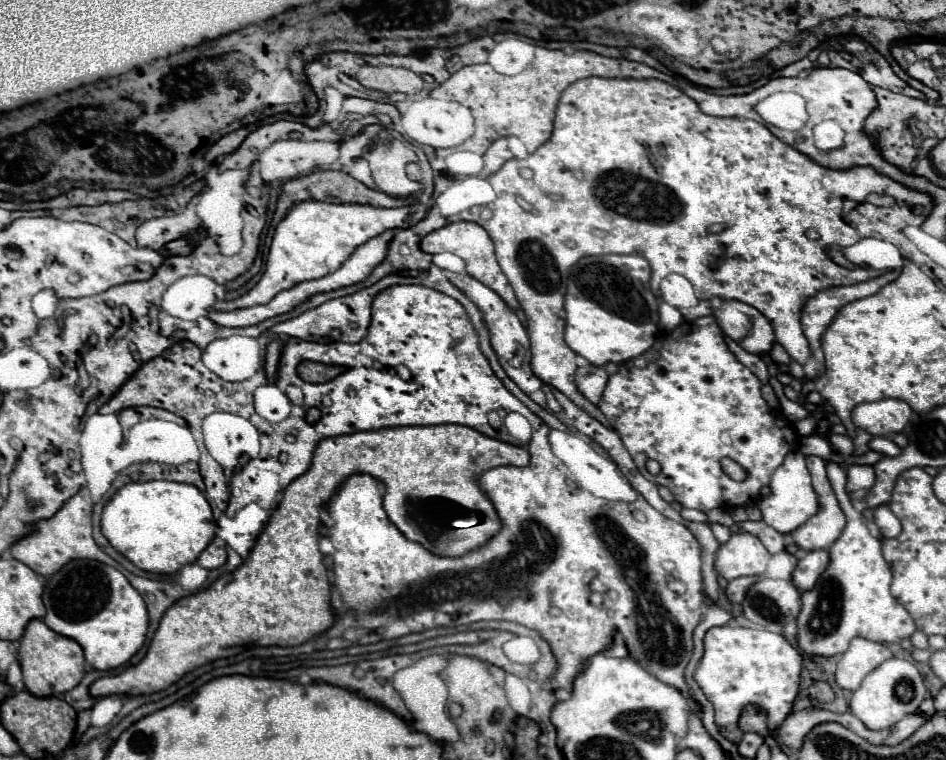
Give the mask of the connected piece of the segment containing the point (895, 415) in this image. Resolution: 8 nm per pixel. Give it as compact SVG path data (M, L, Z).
M884 398L858 404L852 410L852 422L872 436L890 436L904 430L912 418L912 408L904 400Z

